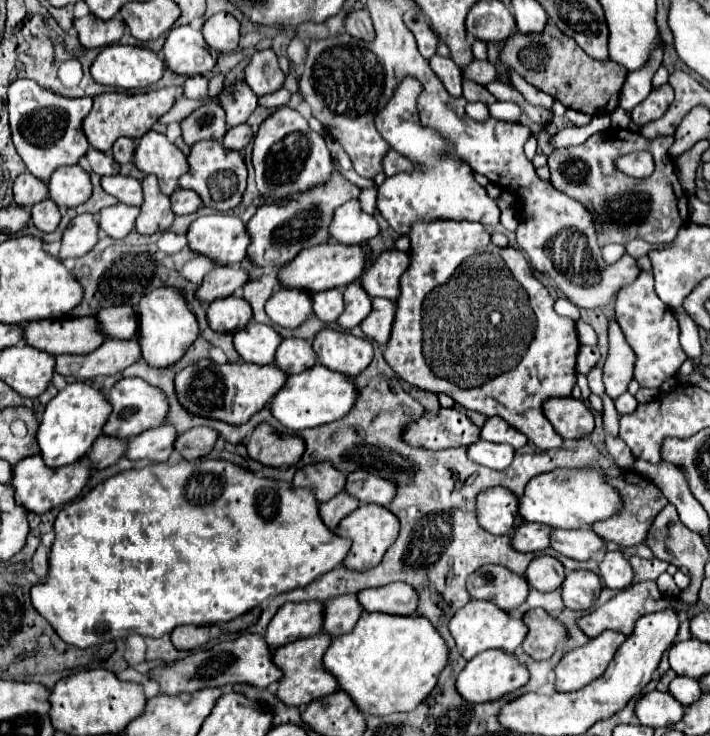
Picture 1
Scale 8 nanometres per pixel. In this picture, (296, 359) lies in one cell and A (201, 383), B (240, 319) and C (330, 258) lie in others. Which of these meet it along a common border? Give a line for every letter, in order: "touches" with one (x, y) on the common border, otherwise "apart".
A: touches (280, 369)
B: apart
C: apart

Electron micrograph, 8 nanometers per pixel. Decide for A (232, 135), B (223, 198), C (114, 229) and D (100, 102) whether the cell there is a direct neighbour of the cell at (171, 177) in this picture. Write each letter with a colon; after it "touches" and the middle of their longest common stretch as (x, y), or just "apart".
A: apart
B: touches (185, 173)
C: apart
D: touches (144, 134)

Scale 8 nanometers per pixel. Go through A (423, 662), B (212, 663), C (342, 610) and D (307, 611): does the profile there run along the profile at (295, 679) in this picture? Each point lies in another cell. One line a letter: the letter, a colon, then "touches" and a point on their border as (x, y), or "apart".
A: touches (326, 668)
B: touches (276, 667)
C: touches (328, 633)
D: touches (299, 639)

